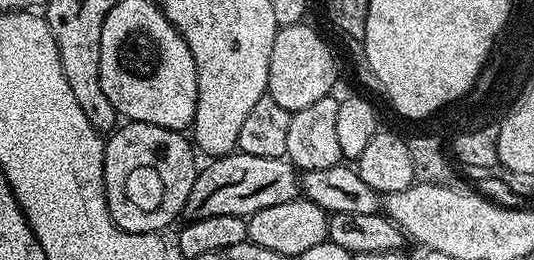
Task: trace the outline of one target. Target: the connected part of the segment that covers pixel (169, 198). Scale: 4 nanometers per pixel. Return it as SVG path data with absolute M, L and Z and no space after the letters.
M141 121L121 124L104 143L104 194L114 223L131 233L164 231L176 216L183 214L186 199L190 199L198 172L196 157L193 142L183 132Z

